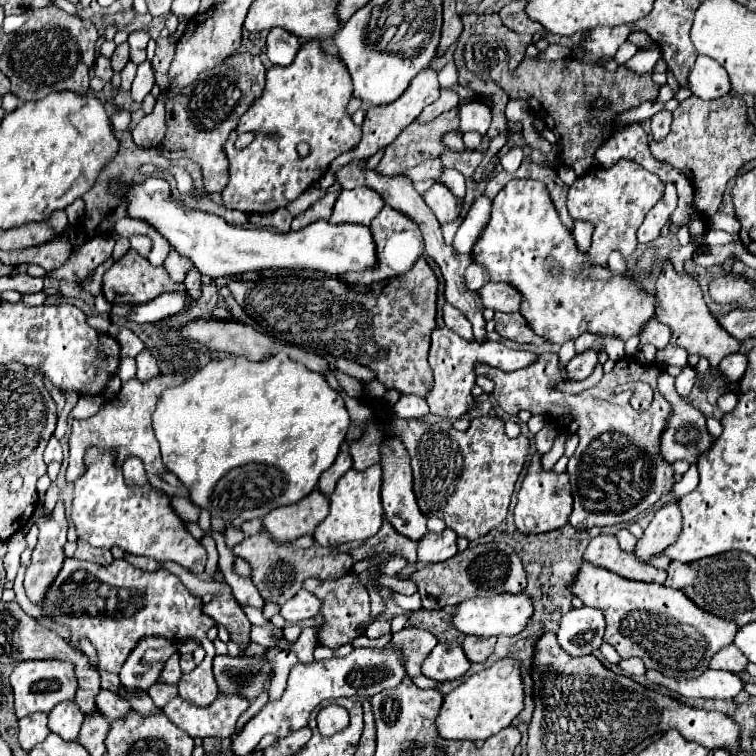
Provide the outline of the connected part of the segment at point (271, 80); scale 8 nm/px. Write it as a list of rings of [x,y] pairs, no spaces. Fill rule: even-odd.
[[[309,41],[301,45],[301,51],[297,53],[295,61],[289,67],[271,67],[267,71],[267,83],[261,93],[261,97],[245,111],[245,115],[239,119],[239,125],[235,131],[231,131],[225,155],[229,157],[229,183],[221,191],[223,205],[229,209],[237,209],[241,213],[253,215],[253,213],[271,213],[279,207],[287,207],[289,201],[295,201],[305,189],[309,189],[319,177],[321,171],[325,173],[329,163],[345,153],[351,151],[361,141],[361,127],[355,125],[347,113],[347,103],[351,99],[351,77],[341,63],[337,55],[331,55],[323,51],[319,41]],[[241,133],[255,133],[255,139],[249,147],[243,151],[237,151],[233,147],[237,135]],[[305,141],[311,145],[311,155],[301,159],[297,155],[297,145]]]

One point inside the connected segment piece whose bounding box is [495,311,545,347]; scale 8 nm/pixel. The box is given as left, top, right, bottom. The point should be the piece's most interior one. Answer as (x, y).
(509, 325)

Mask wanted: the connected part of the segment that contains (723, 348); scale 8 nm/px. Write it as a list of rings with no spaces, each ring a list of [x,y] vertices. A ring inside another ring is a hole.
[[[665,261],[663,271],[661,271],[655,287],[657,287],[657,315],[659,315],[659,321],[673,329],[671,343],[687,349],[687,353],[695,353],[699,357],[705,357],[713,369],[721,363],[723,357],[739,351],[741,343],[735,337],[727,335],[727,331],[709,313],[709,309],[703,301],[701,287],[695,279],[677,275],[671,261]]]

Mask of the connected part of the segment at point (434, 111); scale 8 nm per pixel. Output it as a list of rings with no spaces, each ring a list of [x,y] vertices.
[[[441,89],[441,95],[439,95],[439,99],[433,103],[433,105],[429,105],[421,115],[419,115],[419,123],[427,123],[427,121],[431,121],[435,115],[439,115],[439,113],[443,113],[443,111],[449,111],[459,105],[459,96],[457,91],[453,91],[453,89]]]

